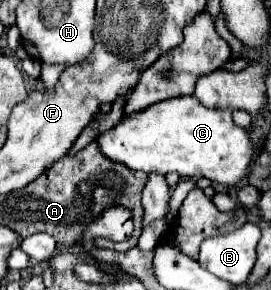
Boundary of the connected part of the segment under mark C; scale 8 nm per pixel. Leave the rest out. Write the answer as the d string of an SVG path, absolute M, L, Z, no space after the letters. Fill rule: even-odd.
M178 96L156 102L144 112L124 116L116 126L98 136L100 152L106 158L128 166L130 170L168 174L178 172L182 178L210 178L220 186L238 184L254 158L250 136L236 126L230 110L208 110L196 96Z

